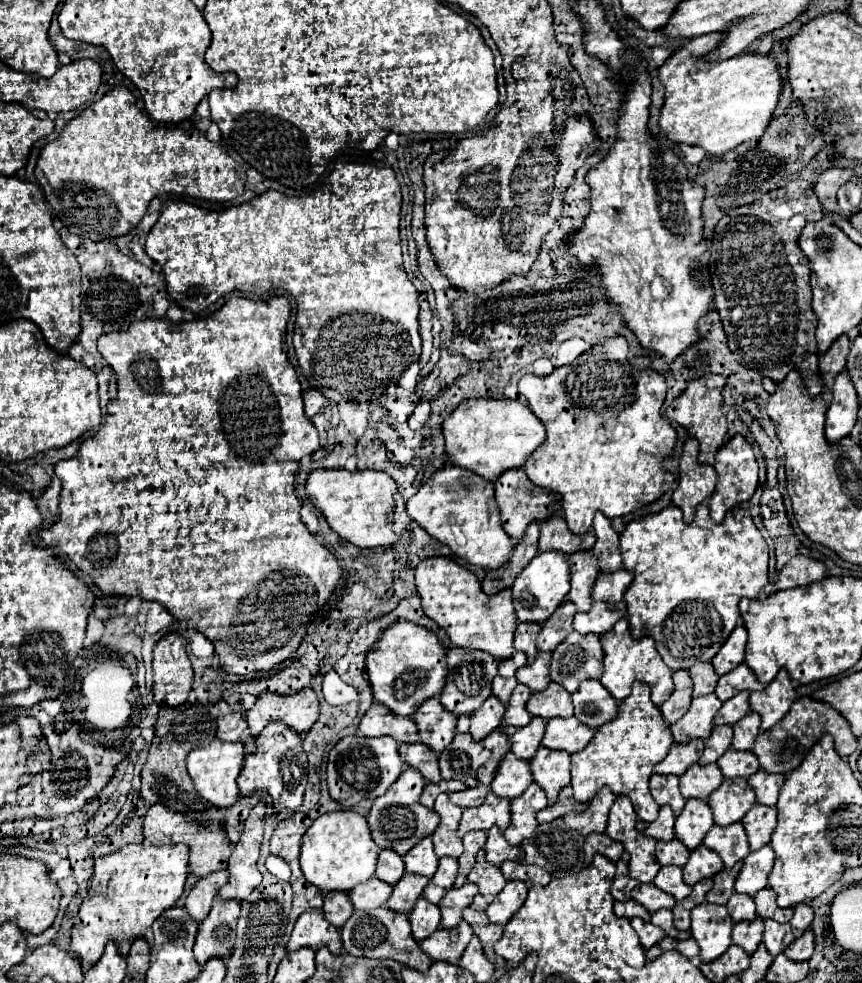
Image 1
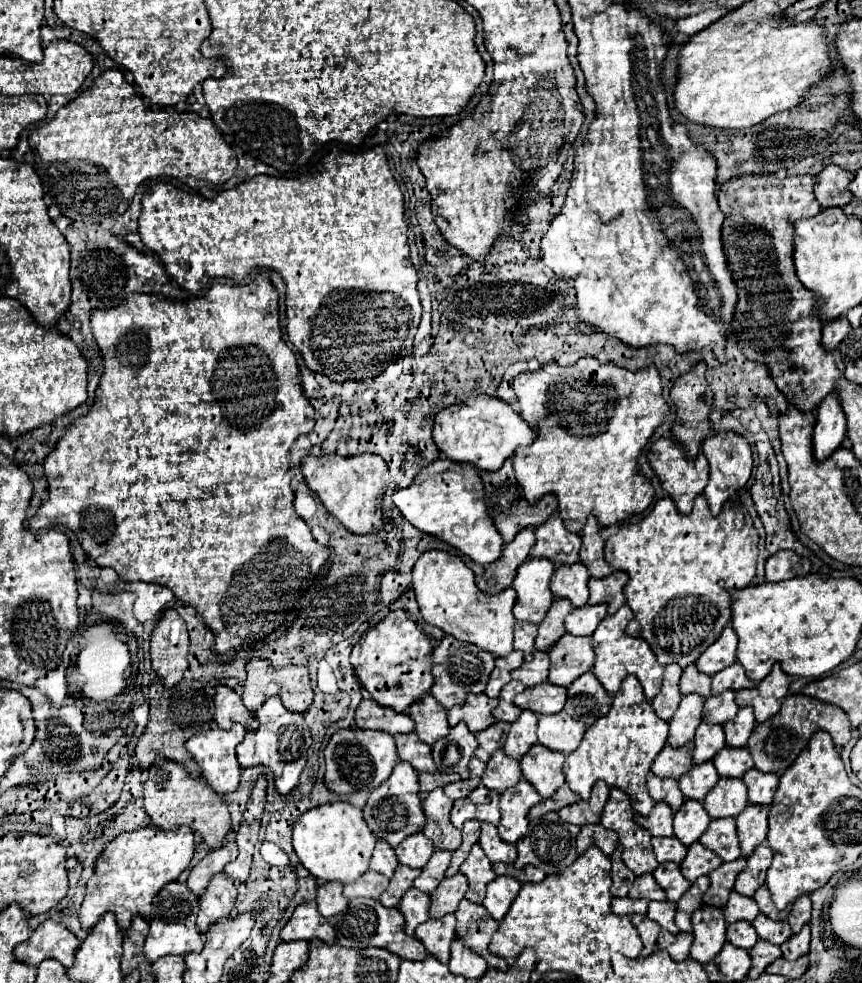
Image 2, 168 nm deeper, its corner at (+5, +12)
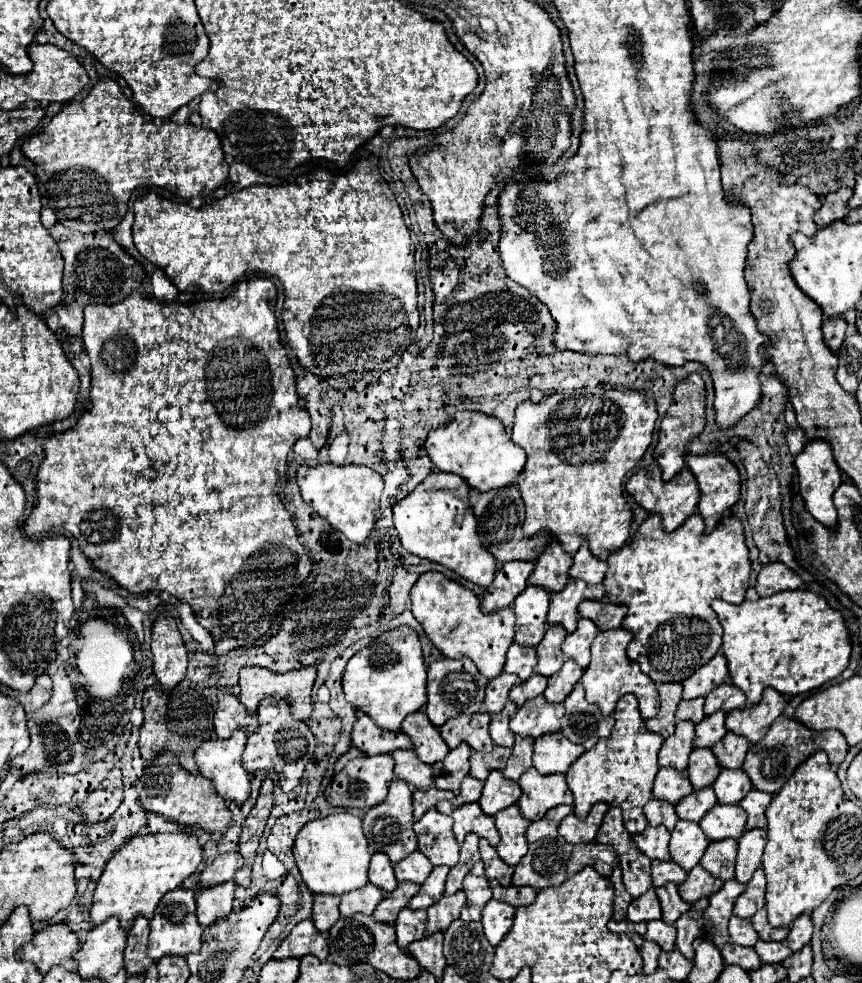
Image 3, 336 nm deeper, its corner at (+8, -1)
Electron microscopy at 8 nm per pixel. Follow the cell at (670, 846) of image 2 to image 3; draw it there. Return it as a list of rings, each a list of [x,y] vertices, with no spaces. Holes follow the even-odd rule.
[[[652,861],[652,879],[654,879],[654,887],[666,885],[670,881],[682,883],[686,879],[686,871],[674,861]]]

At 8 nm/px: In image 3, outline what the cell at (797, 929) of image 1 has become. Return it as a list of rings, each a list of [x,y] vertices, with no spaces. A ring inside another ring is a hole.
[[[800,915],[798,919],[794,919],[792,927],[790,927],[790,933],[786,937],[786,943],[792,951],[800,951],[812,937],[812,919],[810,915]]]

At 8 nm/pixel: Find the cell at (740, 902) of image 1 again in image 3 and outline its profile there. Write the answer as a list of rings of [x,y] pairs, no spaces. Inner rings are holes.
[[[732,915],[730,925],[728,925],[728,931],[730,931],[730,941],[732,943],[754,947],[754,943],[758,941],[758,935],[756,935],[750,919],[740,919],[740,917]]]

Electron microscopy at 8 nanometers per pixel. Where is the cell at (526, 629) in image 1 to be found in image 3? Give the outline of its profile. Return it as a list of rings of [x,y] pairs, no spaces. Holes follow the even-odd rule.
[[[514,643],[508,649],[508,661],[506,661],[504,671],[516,673],[520,677],[520,681],[524,681],[534,673],[534,667],[536,667],[536,649],[534,647],[524,647],[524,645]]]

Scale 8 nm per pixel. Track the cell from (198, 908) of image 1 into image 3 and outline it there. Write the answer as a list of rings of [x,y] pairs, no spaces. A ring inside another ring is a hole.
[[[230,851],[224,855],[218,855],[200,875],[198,875],[198,883],[196,883],[196,891],[202,891],[206,887],[214,887],[220,883],[226,883],[230,879],[234,879],[234,873],[238,867],[242,867],[244,859],[238,851]]]

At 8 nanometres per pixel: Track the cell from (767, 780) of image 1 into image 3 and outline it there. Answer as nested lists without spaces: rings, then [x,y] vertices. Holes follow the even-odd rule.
[[[750,789],[750,793],[740,801],[740,807],[748,813],[748,829],[756,829],[756,827],[766,827],[766,807],[772,801],[772,795],[768,795],[766,791],[758,791],[758,789]]]

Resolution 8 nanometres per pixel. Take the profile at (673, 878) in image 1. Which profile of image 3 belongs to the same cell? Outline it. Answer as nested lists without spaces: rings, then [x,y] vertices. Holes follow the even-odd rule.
[[[668,883],[668,885],[658,887],[656,895],[658,895],[660,905],[662,905],[662,921],[664,923],[674,923],[684,911],[688,911],[692,907],[690,903],[680,899],[676,883]]]

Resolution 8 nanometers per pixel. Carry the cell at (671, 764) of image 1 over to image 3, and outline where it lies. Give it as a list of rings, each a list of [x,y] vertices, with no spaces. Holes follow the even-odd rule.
[[[660,767],[656,781],[654,781],[654,789],[652,789],[652,795],[656,799],[676,805],[682,797],[690,793],[692,793],[692,783],[688,779],[688,769],[676,771],[676,769]]]

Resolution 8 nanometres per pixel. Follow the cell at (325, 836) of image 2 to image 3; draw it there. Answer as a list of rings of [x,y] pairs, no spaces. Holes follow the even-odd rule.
[[[350,813],[328,815],[306,823],[294,841],[294,859],[306,887],[312,893],[344,895],[368,883],[368,841],[362,833],[362,819]]]

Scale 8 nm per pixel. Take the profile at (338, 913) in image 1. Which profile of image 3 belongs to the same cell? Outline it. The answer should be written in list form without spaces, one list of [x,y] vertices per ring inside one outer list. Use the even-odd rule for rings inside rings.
[[[314,895],[314,909],[312,909],[312,921],[318,931],[328,931],[340,917],[338,911],[340,897],[338,895]]]

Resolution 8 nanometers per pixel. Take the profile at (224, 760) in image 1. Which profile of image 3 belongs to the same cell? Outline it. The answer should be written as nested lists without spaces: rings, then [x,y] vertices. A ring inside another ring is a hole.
[[[234,731],[230,739],[222,741],[222,739],[210,739],[204,741],[196,753],[194,753],[194,761],[198,765],[198,771],[212,781],[212,787],[216,789],[216,793],[226,801],[236,801],[236,803],[244,803],[250,795],[250,779],[248,773],[242,769],[242,753],[244,753],[244,745],[246,745],[246,733],[244,731]]]

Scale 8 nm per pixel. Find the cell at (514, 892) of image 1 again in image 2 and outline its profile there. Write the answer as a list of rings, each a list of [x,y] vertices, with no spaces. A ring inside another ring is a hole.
[[[497,876],[487,886],[487,896],[483,900],[483,906],[487,908],[491,918],[495,918],[497,922],[503,920],[511,902],[515,900],[519,888],[521,888],[521,884],[515,878],[509,878],[509,876]]]

